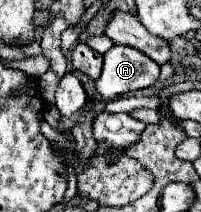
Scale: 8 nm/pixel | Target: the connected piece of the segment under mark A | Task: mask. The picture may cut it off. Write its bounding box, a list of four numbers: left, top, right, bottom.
[95,45,161,101]

